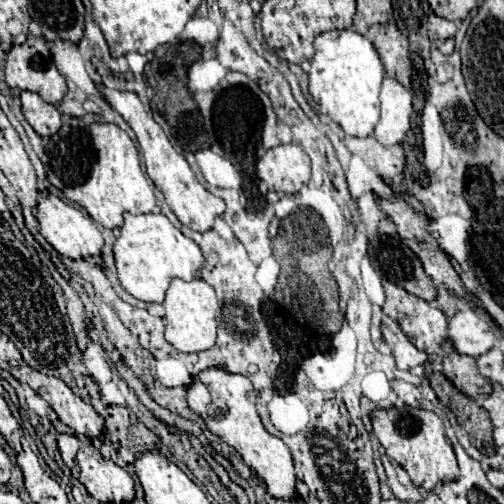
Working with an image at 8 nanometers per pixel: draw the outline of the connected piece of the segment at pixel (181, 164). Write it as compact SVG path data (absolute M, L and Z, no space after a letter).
M99 86L103 98L111 104L113 110L117 110L123 120L131 126L131 130L137 136L137 142L143 152L143 160L147 166L147 174L153 180L153 184L163 192L165 202L171 206L175 216L181 220L183 226L189 226L195 232L209 232L215 226L215 218L221 218L225 212L225 202L217 196L213 196L203 184L199 184L197 176L189 168L187 160L175 152L175 148L169 144L165 132L161 126L145 112L141 100L137 98L135 92L119 92L119 90L109 90L105 86Z

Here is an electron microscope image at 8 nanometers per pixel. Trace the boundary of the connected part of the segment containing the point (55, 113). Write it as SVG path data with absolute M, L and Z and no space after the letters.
M21 92L21 110L25 114L25 120L33 126L33 130L41 138L59 132L59 128L61 128L59 110L55 106L43 102L37 94Z

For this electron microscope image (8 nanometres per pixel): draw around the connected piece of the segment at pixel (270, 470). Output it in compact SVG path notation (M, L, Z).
M219 368L203 370L187 388L187 400L189 408L205 420L207 428L221 440L225 440L231 448L235 448L241 454L243 462L265 482L269 496L287 502L297 498L297 474L293 456L283 440L271 436L265 430L255 410L255 392L247 376L229 374Z

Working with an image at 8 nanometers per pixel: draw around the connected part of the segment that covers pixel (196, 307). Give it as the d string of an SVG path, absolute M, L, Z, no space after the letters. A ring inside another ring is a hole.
M195 278L191 282L173 280L173 284L167 290L165 302L165 340L175 346L179 352L203 352L215 346L217 338L217 320L215 314L219 310L219 300L215 290L201 278Z

